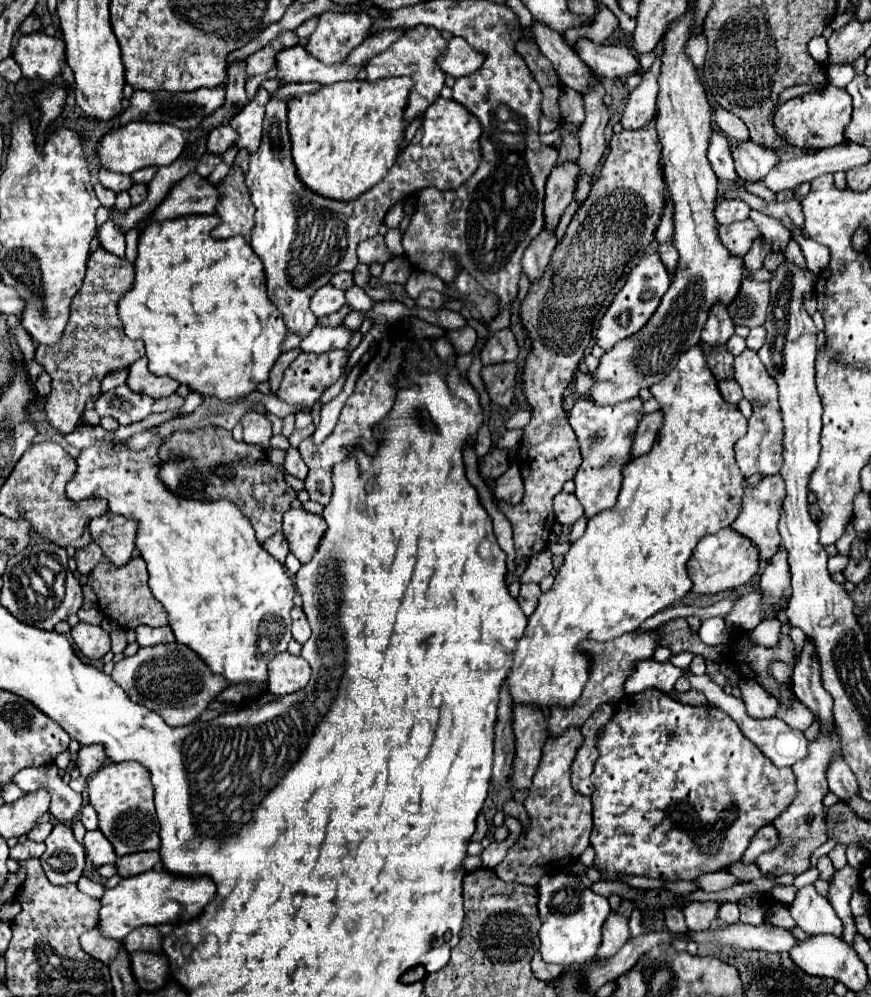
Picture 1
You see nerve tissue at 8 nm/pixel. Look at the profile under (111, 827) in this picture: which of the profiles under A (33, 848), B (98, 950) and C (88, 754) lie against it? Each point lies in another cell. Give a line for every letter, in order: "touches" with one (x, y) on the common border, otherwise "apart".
A: apart
B: apart
C: touches (98, 769)

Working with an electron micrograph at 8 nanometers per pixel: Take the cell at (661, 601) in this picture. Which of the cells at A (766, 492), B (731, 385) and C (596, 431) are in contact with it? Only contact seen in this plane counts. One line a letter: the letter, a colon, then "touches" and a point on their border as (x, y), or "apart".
A: touches (740, 507)
B: touches (723, 396)
C: touches (618, 493)

